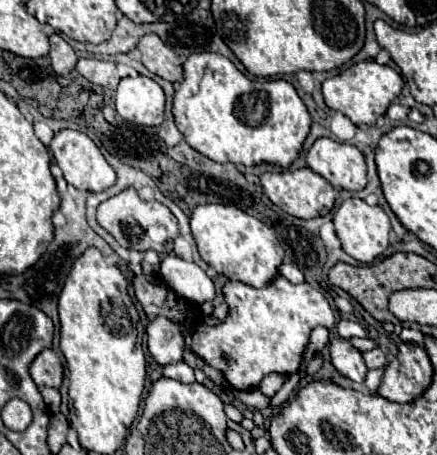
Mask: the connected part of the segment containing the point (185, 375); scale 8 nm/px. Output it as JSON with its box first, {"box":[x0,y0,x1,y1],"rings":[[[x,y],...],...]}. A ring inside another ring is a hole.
{"box":[163,362,195,384],"rings":[[[177,362],[171,366],[163,368],[163,376],[171,378],[171,380],[179,380],[183,384],[193,384],[195,376],[193,376],[193,368],[189,368],[185,362]]]}

